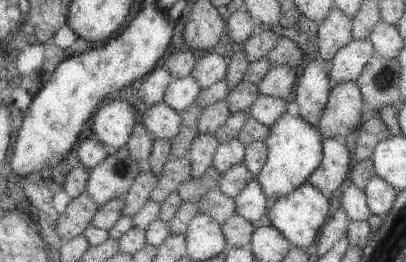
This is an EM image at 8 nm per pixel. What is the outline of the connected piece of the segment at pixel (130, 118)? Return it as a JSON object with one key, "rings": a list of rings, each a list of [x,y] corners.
{"rings":[[[124,100],[104,101],[91,115],[90,129],[102,145],[124,146],[134,126],[139,122],[134,107]]]}

